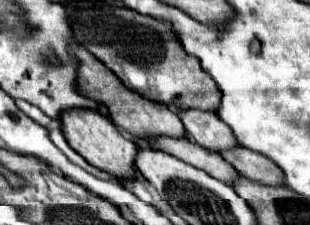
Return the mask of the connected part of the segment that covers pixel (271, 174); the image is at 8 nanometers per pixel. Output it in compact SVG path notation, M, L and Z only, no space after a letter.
M234 146L230 150L222 150L220 156L236 168L236 172L240 172L242 176L246 178L252 178L252 180L258 180L262 184L282 184L280 182L280 168L274 166L272 160L264 158L262 154L256 154L244 146Z

